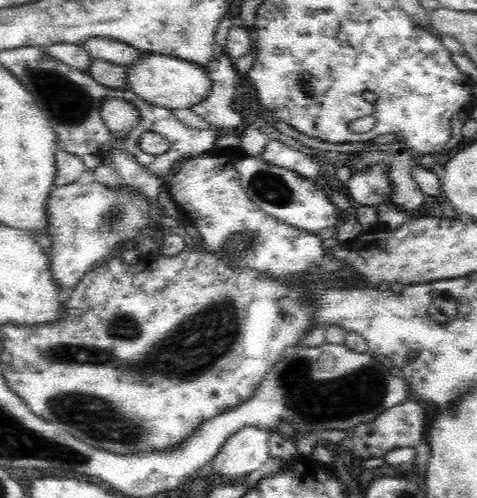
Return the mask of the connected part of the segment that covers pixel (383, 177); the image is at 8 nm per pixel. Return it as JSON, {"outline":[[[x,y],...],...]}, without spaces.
{"outline":[[[372,164],[353,175],[346,182],[346,190],[352,202],[359,205],[375,206],[389,202],[393,191],[387,177],[387,164]]]}

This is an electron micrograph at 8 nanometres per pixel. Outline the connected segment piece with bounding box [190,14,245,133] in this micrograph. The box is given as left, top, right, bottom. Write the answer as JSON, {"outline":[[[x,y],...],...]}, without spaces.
{"outline":[[[226,14],[215,32],[216,38],[216,58],[214,64],[210,67],[208,76],[211,80],[211,89],[208,96],[191,106],[190,109],[202,119],[210,123],[212,127],[218,130],[225,130],[234,133],[240,133],[244,128],[243,117],[235,113],[232,109],[232,102],[234,102],[234,94],[236,94],[236,86],[238,86],[238,71],[235,68],[234,61],[225,54],[227,36],[230,28],[233,28],[234,24],[238,21],[236,15]]]}

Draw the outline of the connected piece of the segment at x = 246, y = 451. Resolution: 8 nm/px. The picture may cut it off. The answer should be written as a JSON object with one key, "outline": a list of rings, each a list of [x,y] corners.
{"outline":[[[252,425],[235,432],[216,453],[214,473],[234,480],[260,469],[271,458],[268,436],[269,430]]]}

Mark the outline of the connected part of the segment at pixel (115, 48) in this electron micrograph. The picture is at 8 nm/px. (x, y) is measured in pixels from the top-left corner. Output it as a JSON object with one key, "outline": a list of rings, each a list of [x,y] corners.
{"outline":[[[90,38],[90,40],[86,40],[80,46],[82,46],[82,49],[86,49],[88,55],[94,59],[122,66],[131,65],[142,56],[148,56],[147,52],[142,52],[115,39]]]}

